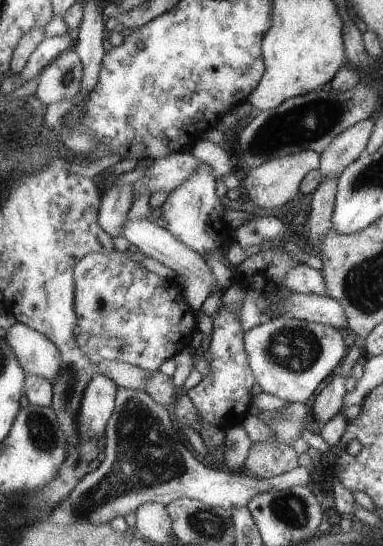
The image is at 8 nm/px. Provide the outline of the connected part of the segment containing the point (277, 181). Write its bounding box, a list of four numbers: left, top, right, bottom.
[242,149,321,209]

